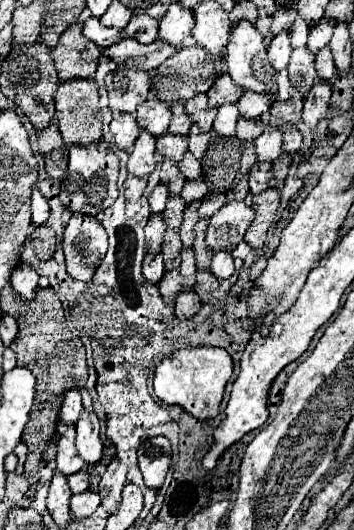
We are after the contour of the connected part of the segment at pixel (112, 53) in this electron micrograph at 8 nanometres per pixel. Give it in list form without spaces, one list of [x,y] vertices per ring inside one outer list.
[[[121,38],[121,42],[103,50],[103,54],[119,68],[145,70],[145,72],[161,66],[173,52],[177,50],[163,40],[155,40],[151,44],[139,44],[133,38]]]

